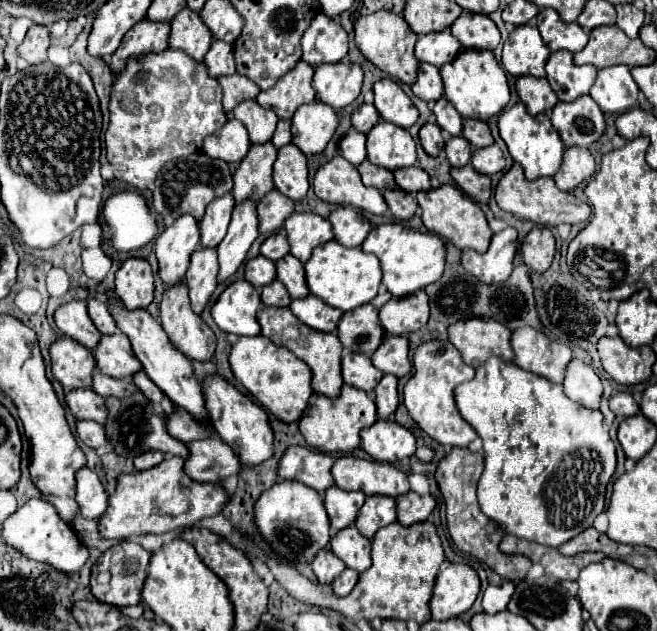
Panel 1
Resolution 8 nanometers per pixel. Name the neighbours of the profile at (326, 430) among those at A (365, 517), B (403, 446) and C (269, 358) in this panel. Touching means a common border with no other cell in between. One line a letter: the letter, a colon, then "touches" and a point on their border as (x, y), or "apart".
A: apart
B: touches (363, 428)
C: touches (307, 406)

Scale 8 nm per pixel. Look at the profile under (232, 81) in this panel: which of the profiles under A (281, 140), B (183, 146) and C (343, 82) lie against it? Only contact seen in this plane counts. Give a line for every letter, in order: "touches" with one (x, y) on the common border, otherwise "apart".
A: apart
B: touches (221, 98)
C: apart

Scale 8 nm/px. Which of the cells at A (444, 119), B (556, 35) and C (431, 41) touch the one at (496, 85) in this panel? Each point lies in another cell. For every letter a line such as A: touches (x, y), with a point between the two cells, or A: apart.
A: touches (453, 106)
B: apart
C: touches (452, 59)

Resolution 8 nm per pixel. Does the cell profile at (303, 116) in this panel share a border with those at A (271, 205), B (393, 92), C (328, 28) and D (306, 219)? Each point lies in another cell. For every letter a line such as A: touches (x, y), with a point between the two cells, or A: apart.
A: apart
B: apart
C: apart
D: apart

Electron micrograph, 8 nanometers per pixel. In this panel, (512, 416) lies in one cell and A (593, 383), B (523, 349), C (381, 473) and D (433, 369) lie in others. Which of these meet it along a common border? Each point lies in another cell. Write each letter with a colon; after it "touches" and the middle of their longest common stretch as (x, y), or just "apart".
A: touches (576, 401)
B: touches (536, 373)
C: apart
D: touches (457, 406)

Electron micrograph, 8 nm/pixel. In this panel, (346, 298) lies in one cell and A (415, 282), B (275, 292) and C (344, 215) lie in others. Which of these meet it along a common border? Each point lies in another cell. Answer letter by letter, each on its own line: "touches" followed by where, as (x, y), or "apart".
A: touches (379, 263)
B: apart
C: touches (345, 245)

